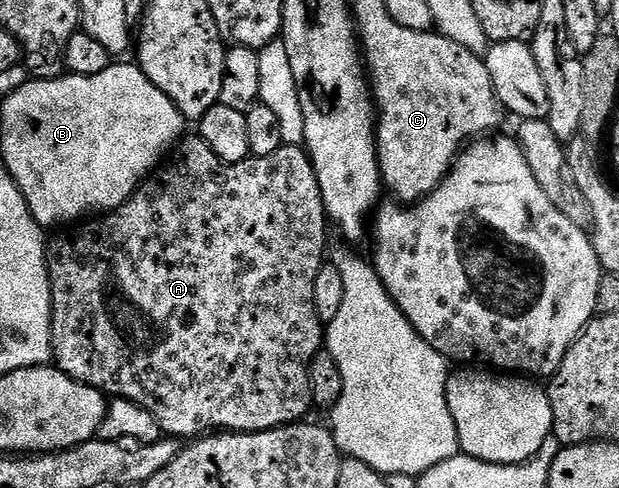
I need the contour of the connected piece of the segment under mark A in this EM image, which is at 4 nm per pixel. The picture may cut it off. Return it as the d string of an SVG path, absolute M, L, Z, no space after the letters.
M181 138L163 166L145 179L117 211L107 212L99 221L85 222L75 228L77 231L72 236L60 235L53 243L51 240L47 244L55 366L72 379L98 388L105 396L129 399L138 404L158 420L165 436L181 441L203 436L213 429L220 433L247 433L272 431L276 427L299 423L313 410L308 367L326 343L325 324L318 317L318 309L314 309L314 280L326 263L324 246L328 243L330 224L312 158L303 146L285 145L278 149L278 153L270 153L270 157L249 157L241 163L223 163L204 139L188 138Z

